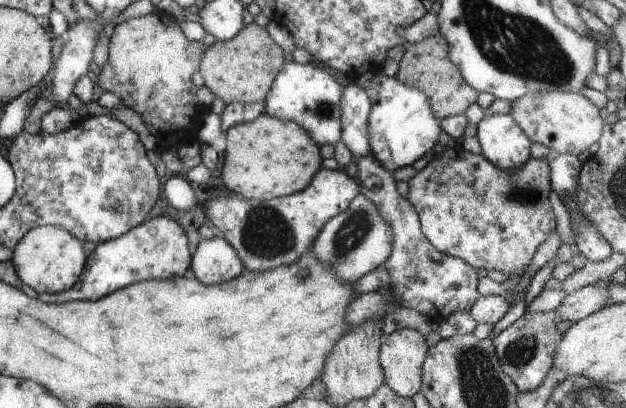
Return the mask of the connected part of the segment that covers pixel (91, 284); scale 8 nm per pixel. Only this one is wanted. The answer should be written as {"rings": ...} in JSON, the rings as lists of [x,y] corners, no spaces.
{"rings":[[[169,216],[149,217],[142,225],[129,230],[117,239],[97,244],[88,259],[88,270],[70,290],[63,293],[40,293],[37,298],[48,304],[82,301],[86,298],[100,300],[102,296],[118,288],[122,289],[140,281],[184,277],[190,267],[188,238],[186,232],[180,228],[180,224]]]}

